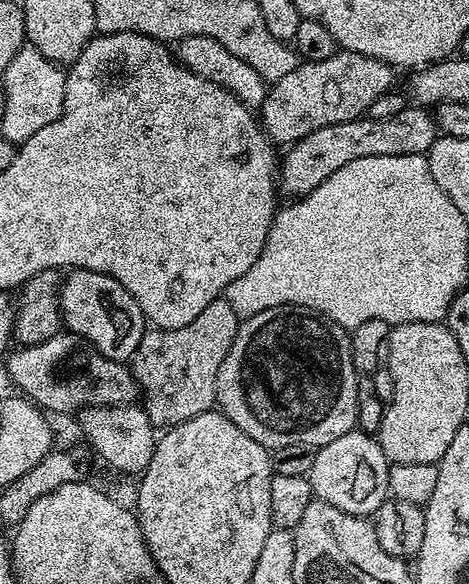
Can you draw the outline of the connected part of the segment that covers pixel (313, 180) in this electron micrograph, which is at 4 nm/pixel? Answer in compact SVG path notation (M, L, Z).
M408 105L406 110L397 112L389 120L373 120L369 117L354 118L345 124L333 124L309 132L300 142L294 143L287 155L282 155L277 166L277 190L287 200L298 200L313 192L337 168L358 158L369 156L409 156L426 155L437 139L435 119L424 107Z

